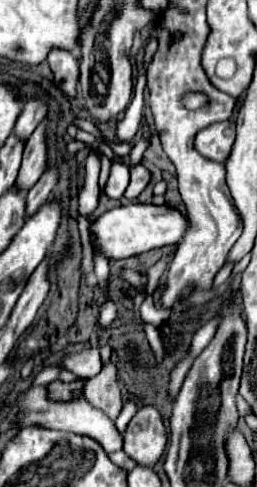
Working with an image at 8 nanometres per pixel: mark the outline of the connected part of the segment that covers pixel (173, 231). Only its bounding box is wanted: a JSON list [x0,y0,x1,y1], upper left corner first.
[94,203,188,259]

